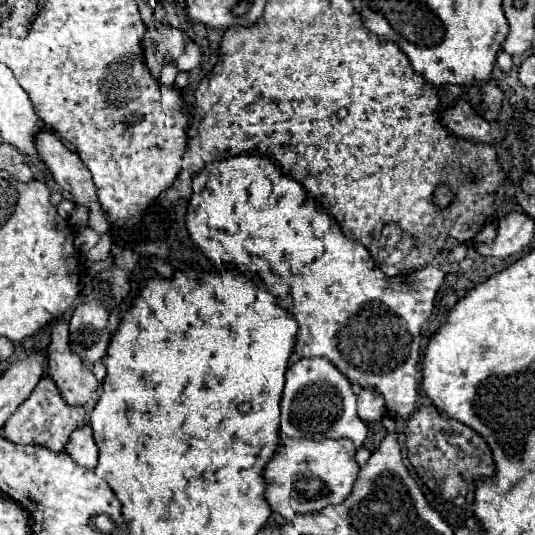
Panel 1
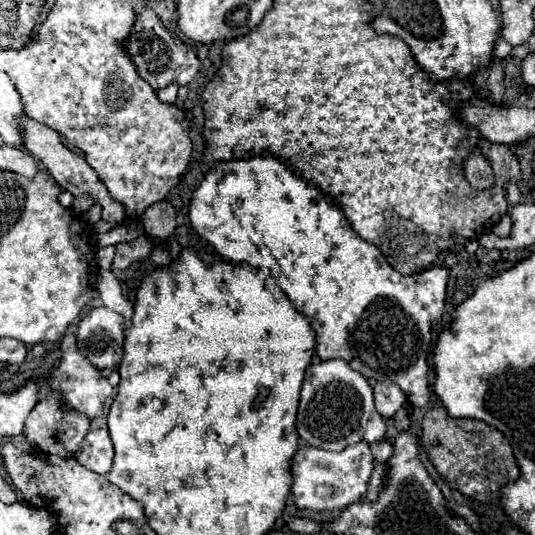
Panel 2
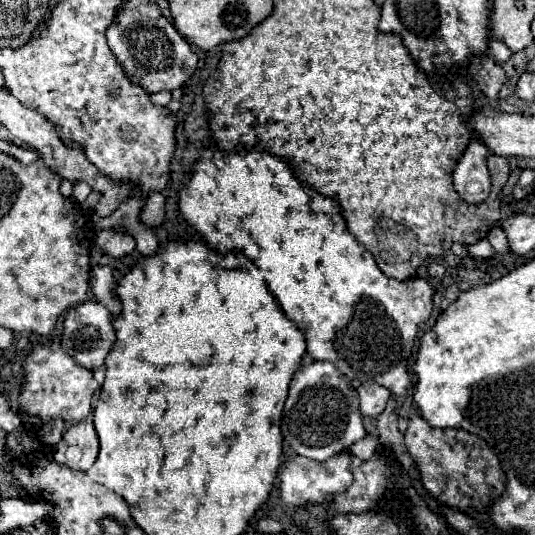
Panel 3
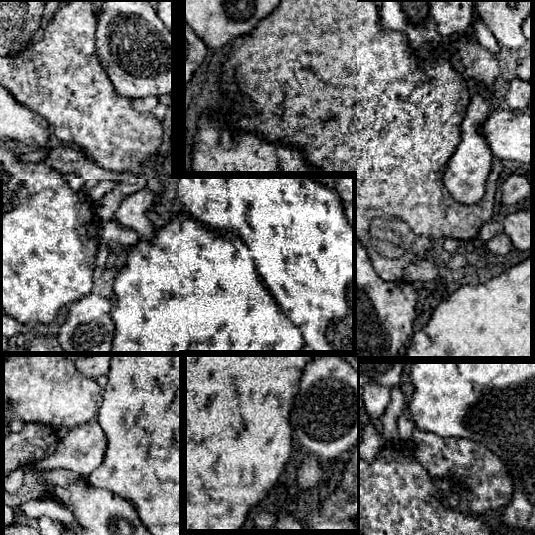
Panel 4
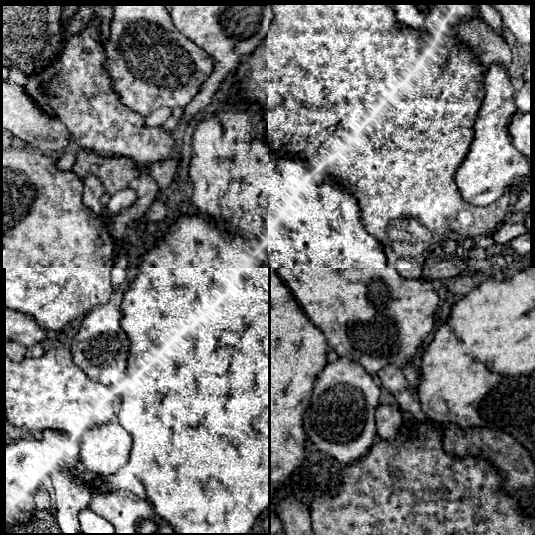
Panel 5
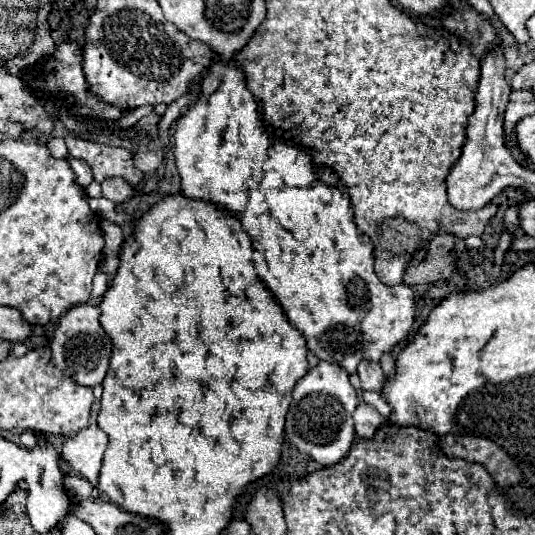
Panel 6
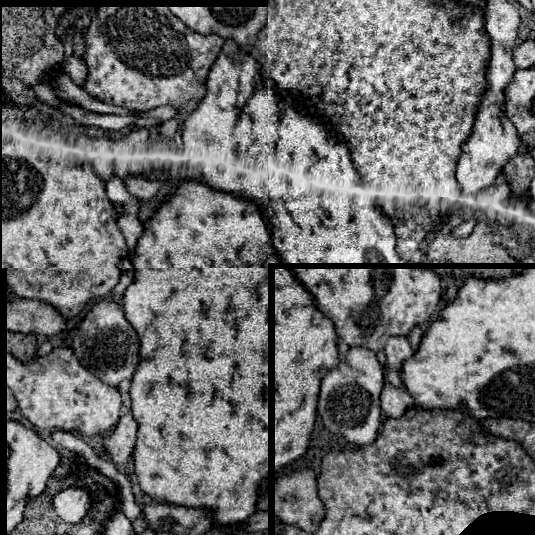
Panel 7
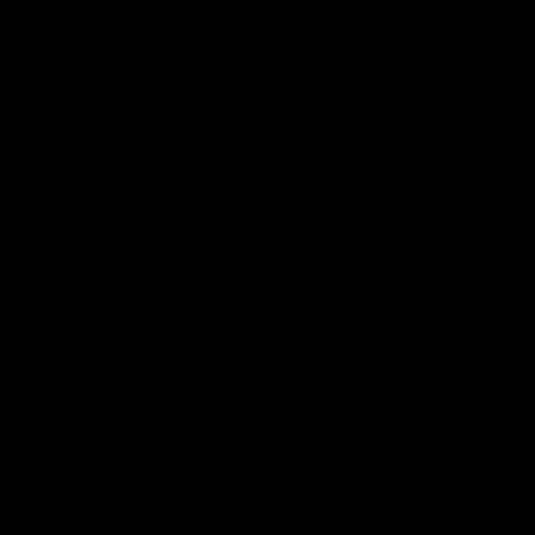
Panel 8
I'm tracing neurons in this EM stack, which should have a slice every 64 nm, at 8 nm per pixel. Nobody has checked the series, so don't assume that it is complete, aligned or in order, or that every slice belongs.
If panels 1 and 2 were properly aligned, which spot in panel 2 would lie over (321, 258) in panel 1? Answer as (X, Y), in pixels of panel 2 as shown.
(332, 260)

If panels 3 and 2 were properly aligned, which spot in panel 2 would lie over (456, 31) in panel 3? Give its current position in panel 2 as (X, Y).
(456, 23)

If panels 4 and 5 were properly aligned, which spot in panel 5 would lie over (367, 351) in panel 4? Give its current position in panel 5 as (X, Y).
(392, 347)

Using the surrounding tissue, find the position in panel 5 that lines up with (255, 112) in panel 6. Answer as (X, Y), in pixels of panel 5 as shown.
(267, 120)

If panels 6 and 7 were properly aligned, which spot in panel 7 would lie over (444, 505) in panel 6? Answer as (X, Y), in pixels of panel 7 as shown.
(477, 487)

